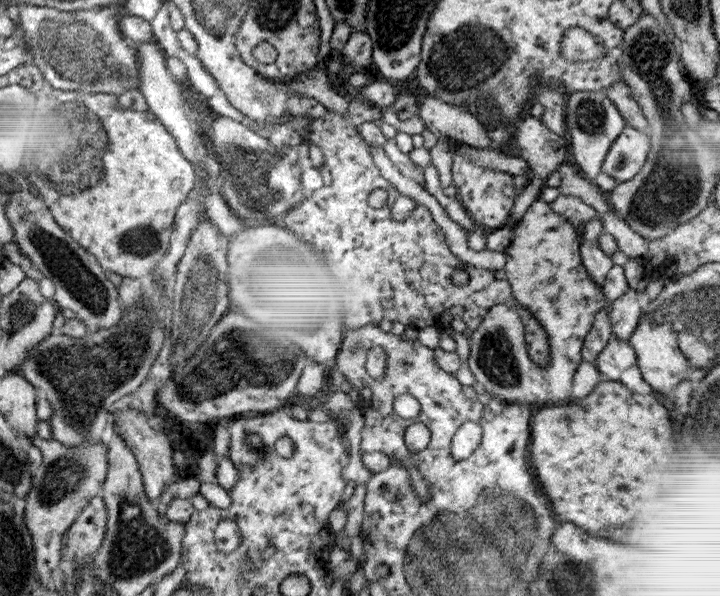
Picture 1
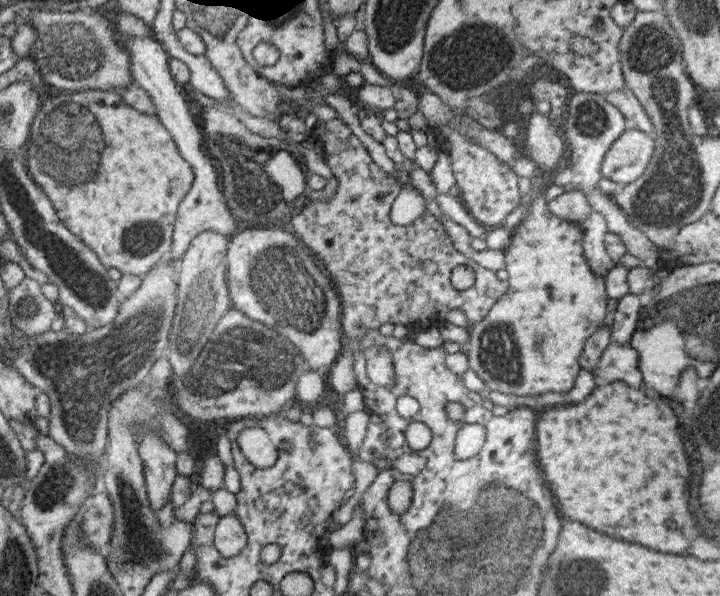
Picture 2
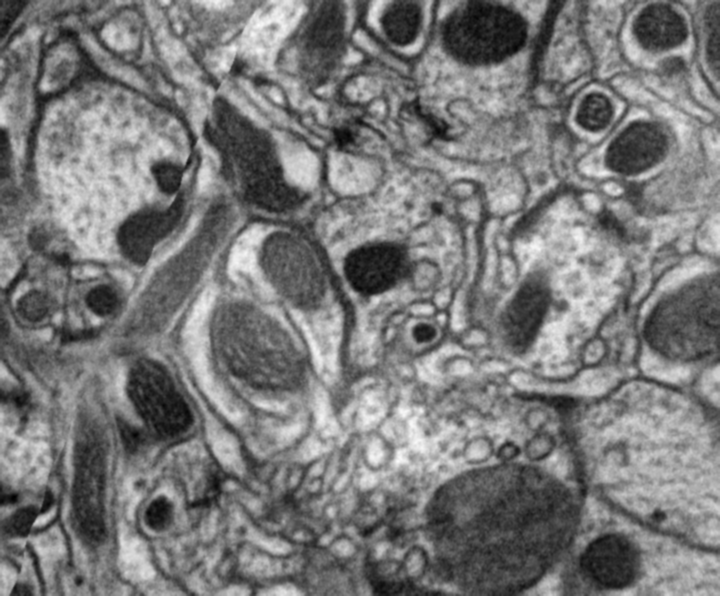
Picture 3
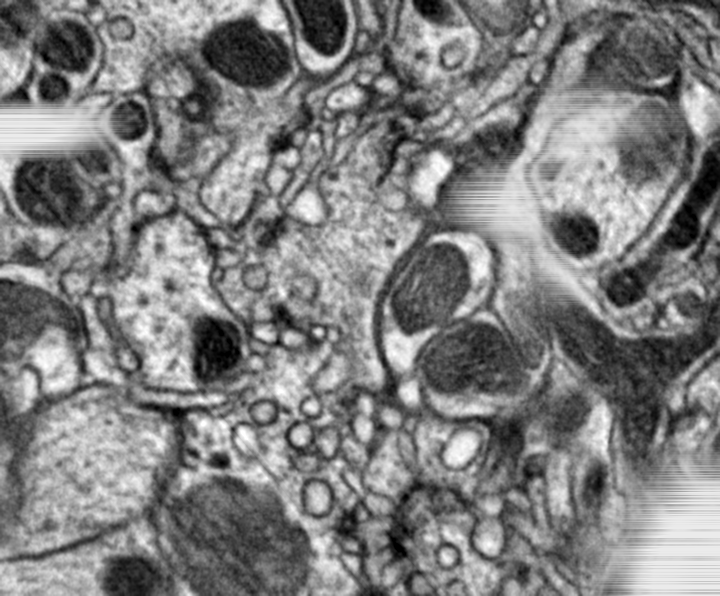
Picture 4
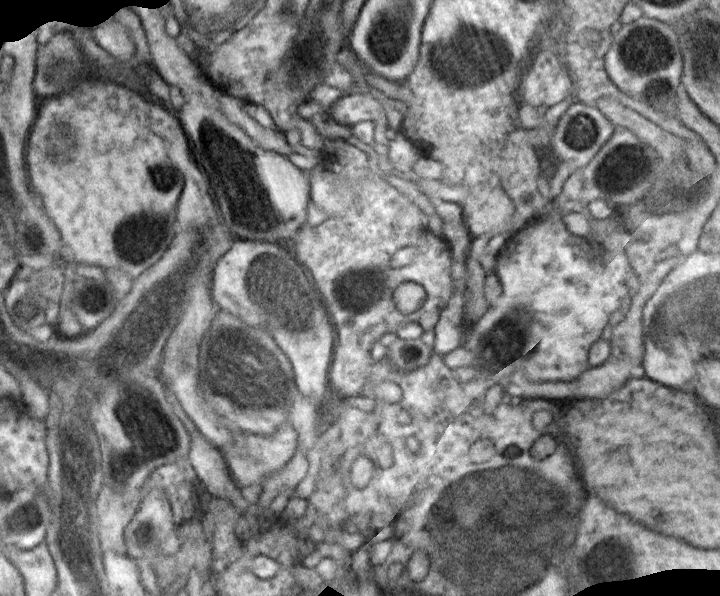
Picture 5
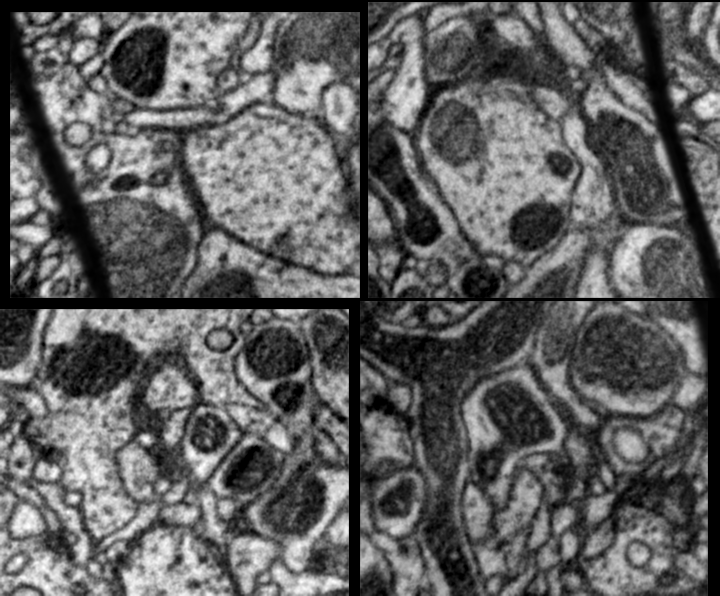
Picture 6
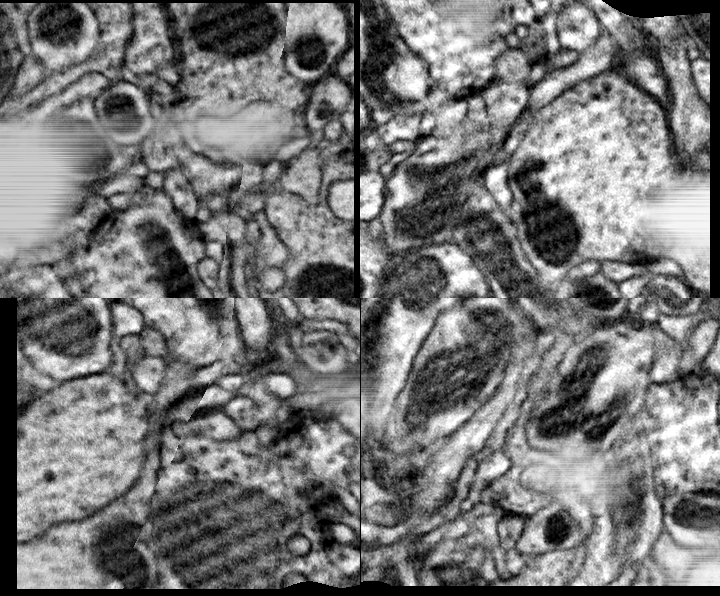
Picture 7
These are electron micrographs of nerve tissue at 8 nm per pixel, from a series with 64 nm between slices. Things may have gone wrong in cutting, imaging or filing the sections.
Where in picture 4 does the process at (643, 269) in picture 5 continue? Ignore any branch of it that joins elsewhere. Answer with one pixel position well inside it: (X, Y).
(97, 246)

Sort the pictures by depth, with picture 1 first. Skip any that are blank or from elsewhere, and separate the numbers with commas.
1, 2, 4, 6, 5, 3, 7

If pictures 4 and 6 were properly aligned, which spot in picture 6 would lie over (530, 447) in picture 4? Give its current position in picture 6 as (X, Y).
(553, 444)

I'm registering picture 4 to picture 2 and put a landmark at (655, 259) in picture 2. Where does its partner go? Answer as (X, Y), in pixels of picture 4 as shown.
(64, 259)

